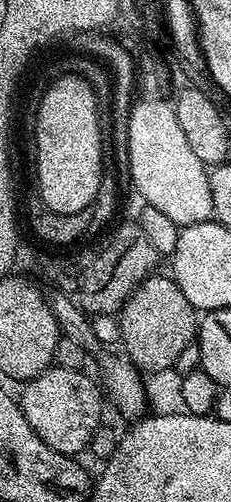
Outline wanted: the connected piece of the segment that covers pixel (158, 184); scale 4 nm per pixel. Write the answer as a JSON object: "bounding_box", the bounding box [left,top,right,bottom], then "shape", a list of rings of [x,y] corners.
{"bounding_box":[129,98,213,226],"shape":[[[143,98],[137,100],[129,111],[129,171],[132,174],[131,188],[140,192],[141,202],[150,207],[158,207],[178,226],[193,225],[213,220],[212,192],[210,191],[209,170],[190,151],[190,142],[182,131],[182,123],[176,118],[176,107],[171,100]]]}

